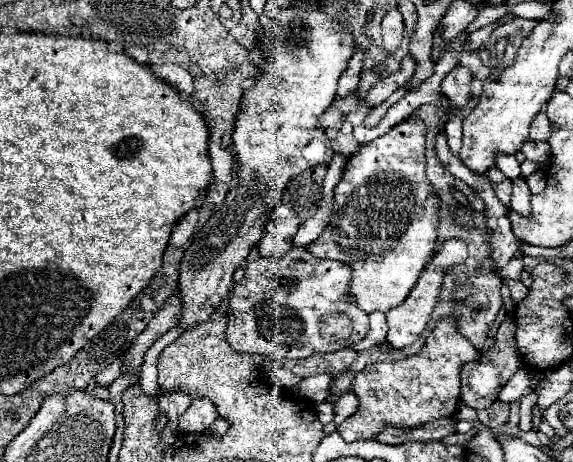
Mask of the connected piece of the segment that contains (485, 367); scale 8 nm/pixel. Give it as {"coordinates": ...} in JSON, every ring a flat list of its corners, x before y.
{"coordinates":[[508,316,498,328,494,346,488,352,484,352,482,358,476,364,466,364,462,368,460,378,462,378,462,402,464,404,468,404,468,406,472,406,476,410,490,408,496,402,498,392,502,390,502,386,518,372,522,360,520,360,520,352,516,352,514,332,516,332,516,324,514,324,512,316]]}

